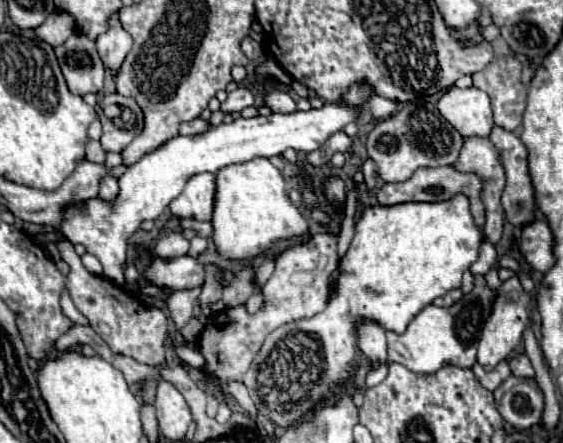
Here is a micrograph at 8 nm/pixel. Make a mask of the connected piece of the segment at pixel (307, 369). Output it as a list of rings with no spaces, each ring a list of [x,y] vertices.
[[[453,195],[451,199],[439,203],[367,207],[359,215],[351,247],[339,263],[341,277],[337,279],[335,289],[329,293],[325,311],[311,319],[301,319],[273,331],[253,359],[249,371],[243,375],[243,383],[247,385],[259,415],[267,415],[279,427],[291,427],[293,423],[301,421],[301,417],[305,417],[321,399],[327,399],[337,385],[349,381],[357,361],[355,323],[361,319],[373,319],[389,331],[403,333],[407,323],[423,307],[431,305],[447,291],[461,287],[463,273],[477,261],[483,239],[485,233],[475,225],[469,199],[465,195]]]

